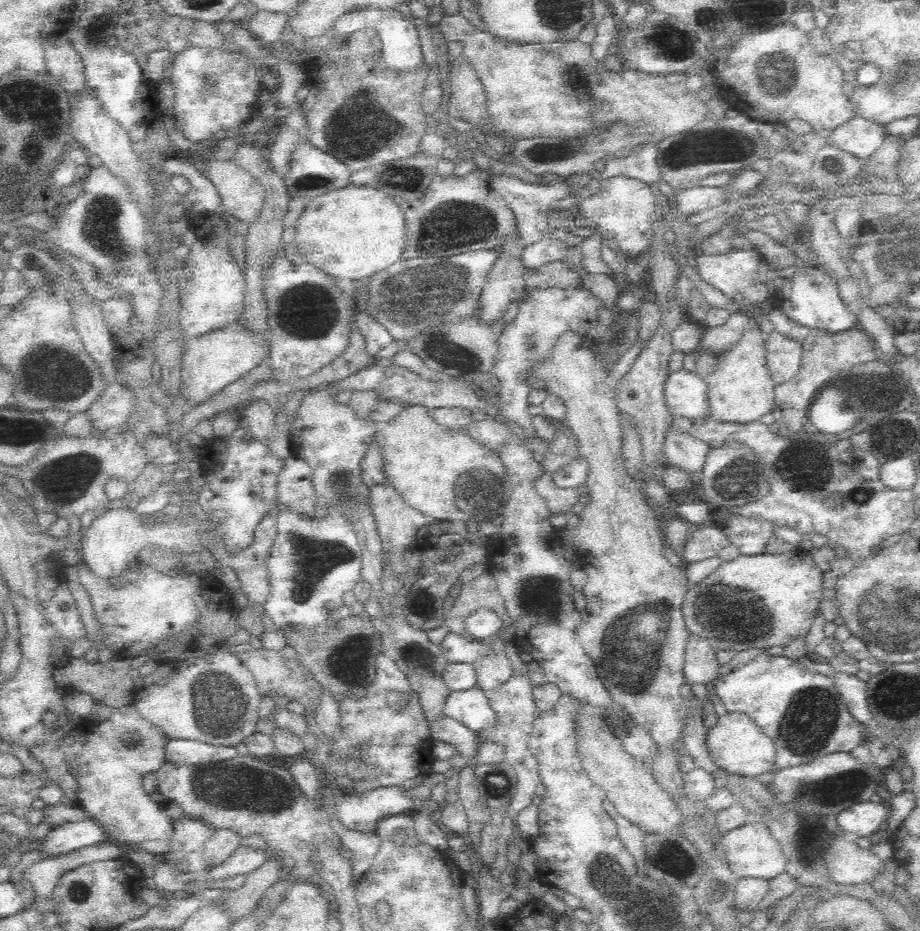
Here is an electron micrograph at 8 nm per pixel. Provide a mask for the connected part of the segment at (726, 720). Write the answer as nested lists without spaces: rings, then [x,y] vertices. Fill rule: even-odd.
[[[728,712],[719,716],[716,724],[707,730],[706,747],[710,758],[720,771],[742,776],[757,777],[764,772],[775,770],[776,749],[769,736],[762,734],[761,728],[742,712]]]

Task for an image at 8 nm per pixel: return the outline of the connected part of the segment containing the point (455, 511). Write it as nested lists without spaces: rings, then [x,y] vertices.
[[[404,405],[401,412],[398,412],[390,422],[386,423],[386,426],[382,430],[375,431],[376,436],[374,436],[374,443],[376,443],[376,447],[380,447],[380,453],[382,453],[386,483],[390,484],[408,504],[412,505],[412,508],[418,508],[421,514],[432,516],[432,518],[439,521],[447,520],[455,523],[461,521],[467,522],[471,519],[479,523],[498,516],[500,512],[502,512],[503,507],[506,506],[510,492],[510,485],[505,469],[503,468],[497,451],[490,450],[479,442],[474,442],[474,440],[468,436],[466,430],[466,427],[460,428],[460,430],[448,430],[448,427],[440,426],[437,421],[434,422],[433,416],[430,416],[429,410],[425,406]]]

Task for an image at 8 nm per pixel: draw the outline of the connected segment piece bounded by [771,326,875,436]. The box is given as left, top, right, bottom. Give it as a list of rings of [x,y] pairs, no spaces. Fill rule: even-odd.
[[[858,326],[836,334],[820,329],[810,329],[801,345],[800,368],[790,380],[774,386],[774,402],[771,413],[778,424],[777,433],[782,436],[792,436],[792,434],[798,434],[802,430],[802,426],[808,420],[808,410],[814,397],[832,376],[836,376],[840,372],[847,372],[856,364],[864,364],[875,360],[872,339]]]

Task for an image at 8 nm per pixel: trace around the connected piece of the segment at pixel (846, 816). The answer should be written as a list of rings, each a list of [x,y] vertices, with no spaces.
[[[878,800],[857,802],[837,814],[838,828],[850,838],[866,838],[877,832],[889,816],[889,808],[884,804],[874,804]]]

